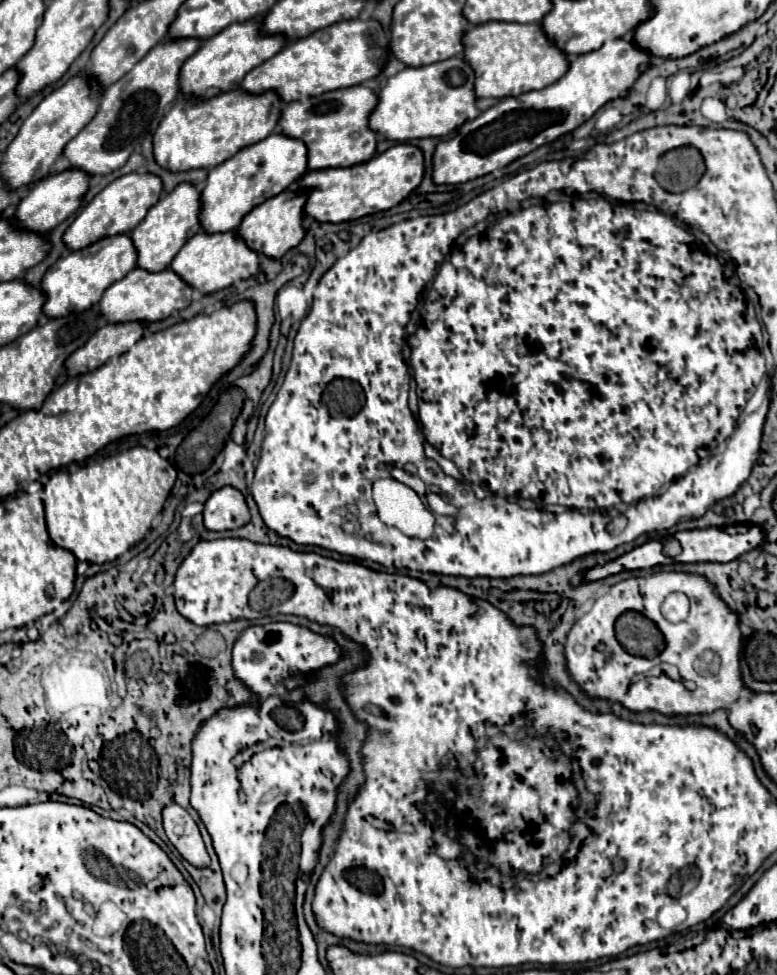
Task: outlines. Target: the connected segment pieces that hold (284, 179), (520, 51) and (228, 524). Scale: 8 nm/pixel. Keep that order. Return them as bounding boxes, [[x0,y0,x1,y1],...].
[[200,133,306,233],[464,21,568,97],[204,487,250,531]]

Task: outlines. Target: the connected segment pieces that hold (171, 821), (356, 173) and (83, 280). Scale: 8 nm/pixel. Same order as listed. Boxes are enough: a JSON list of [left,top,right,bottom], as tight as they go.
[[162,803,210,867],[296,145,424,223],[40,235,136,319]]

